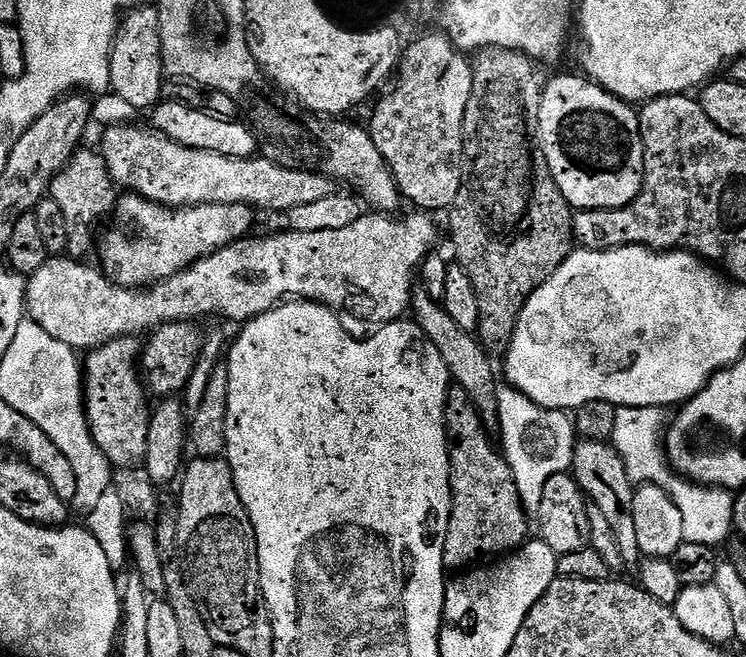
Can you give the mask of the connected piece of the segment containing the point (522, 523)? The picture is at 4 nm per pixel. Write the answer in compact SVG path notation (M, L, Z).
M449 387L444 407L444 429L448 435L448 465L452 487L452 513L444 543L444 566L448 570L452 568L468 570L489 558L500 558L515 552L529 539L530 517L524 512L522 499L519 498L518 487L515 486L514 474L507 464L507 458L495 443L492 445L492 440L488 437L491 436L489 429L485 428L478 406L465 388Z

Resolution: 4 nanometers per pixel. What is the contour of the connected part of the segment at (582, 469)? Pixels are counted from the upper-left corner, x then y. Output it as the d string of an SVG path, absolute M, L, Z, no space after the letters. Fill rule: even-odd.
M581 439L573 450L573 460L570 475L578 482L591 504L602 510L606 522L610 522L614 530L614 539L618 542L618 550L622 553L625 565L633 566L641 563L638 534L634 527L634 494L636 488L632 483L630 474L626 474L626 462L605 441L590 441Z

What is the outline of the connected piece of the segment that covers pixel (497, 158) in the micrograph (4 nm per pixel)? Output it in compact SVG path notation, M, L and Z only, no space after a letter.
M481 48L472 60L472 89L464 119L464 173L458 198L454 198L447 216L455 259L470 274L474 294L478 294L478 339L492 354L507 353L516 321L530 294L546 283L574 251L574 209L562 198L540 145L538 106L542 106L546 83L543 71L537 61L512 48Z

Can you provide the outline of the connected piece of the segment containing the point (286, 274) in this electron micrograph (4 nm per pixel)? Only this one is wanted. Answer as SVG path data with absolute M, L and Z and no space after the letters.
M419 210L409 213L401 220L392 220L396 218L388 214L365 214L343 230L317 230L315 234L283 230L277 236L264 236L261 240L236 240L226 248L203 256L191 268L147 288L123 288L109 280L99 267L91 268L88 262L74 260L67 255L54 256L46 261L42 270L27 277L26 316L42 326L46 334L77 350L101 348L111 340L121 340L123 336L139 337L140 332L151 333L164 324L173 324L175 320L196 322L199 316L225 316L228 320L247 322L291 300L311 300L345 317L353 316L371 326L383 326L399 321L403 317L400 315L409 311L424 259L437 247L436 224L432 221L435 219Z

